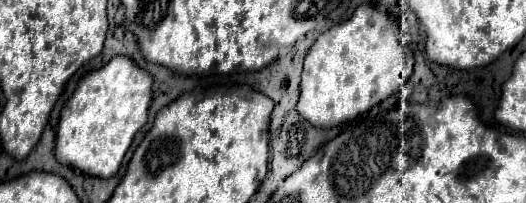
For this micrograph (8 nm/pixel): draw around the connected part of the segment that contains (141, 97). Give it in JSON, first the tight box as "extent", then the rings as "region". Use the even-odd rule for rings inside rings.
{"extent":[55,57,151,177],"region":[[[113,57],[105,67],[87,73],[61,109],[55,141],[57,161],[95,177],[113,177],[135,133],[147,123],[151,83],[149,73],[137,67],[129,57]]]}

